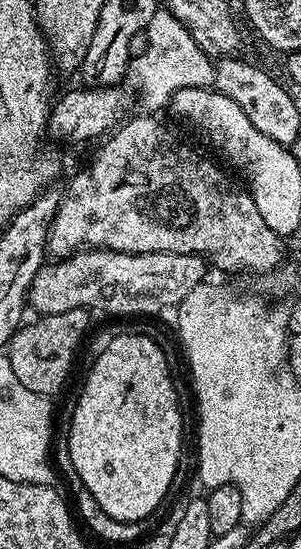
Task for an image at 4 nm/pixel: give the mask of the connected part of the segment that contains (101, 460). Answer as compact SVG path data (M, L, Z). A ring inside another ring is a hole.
M121 333L113 337L101 349L101 354L93 361L85 382L81 385L81 394L77 397L77 406L73 409L73 422L69 425L69 461L73 464L72 472L95 495L95 503L111 515L111 519L120 521L145 521L161 505L161 500L169 493L173 485L173 476L177 473L177 460L181 457L181 405L177 402L177 389L173 386L173 377L169 374L169 361L161 350L161 345L145 333Z

